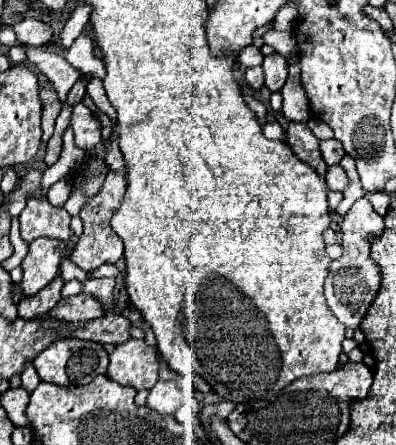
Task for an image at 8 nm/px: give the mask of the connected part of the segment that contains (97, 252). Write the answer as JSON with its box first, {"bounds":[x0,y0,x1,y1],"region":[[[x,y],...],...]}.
{"bounds":[72,172,126,270],"region":[[[108,172],[102,190],[84,204],[84,208],[80,212],[80,218],[84,222],[84,232],[80,234],[80,238],[76,242],[76,248],[72,252],[72,262],[78,264],[82,270],[96,270],[102,264],[114,264],[114,262],[118,262],[122,258],[124,244],[122,244],[120,236],[112,230],[110,220],[112,220],[114,212],[118,210],[124,192],[126,192],[124,172],[118,172],[118,174],[116,172]]]}

